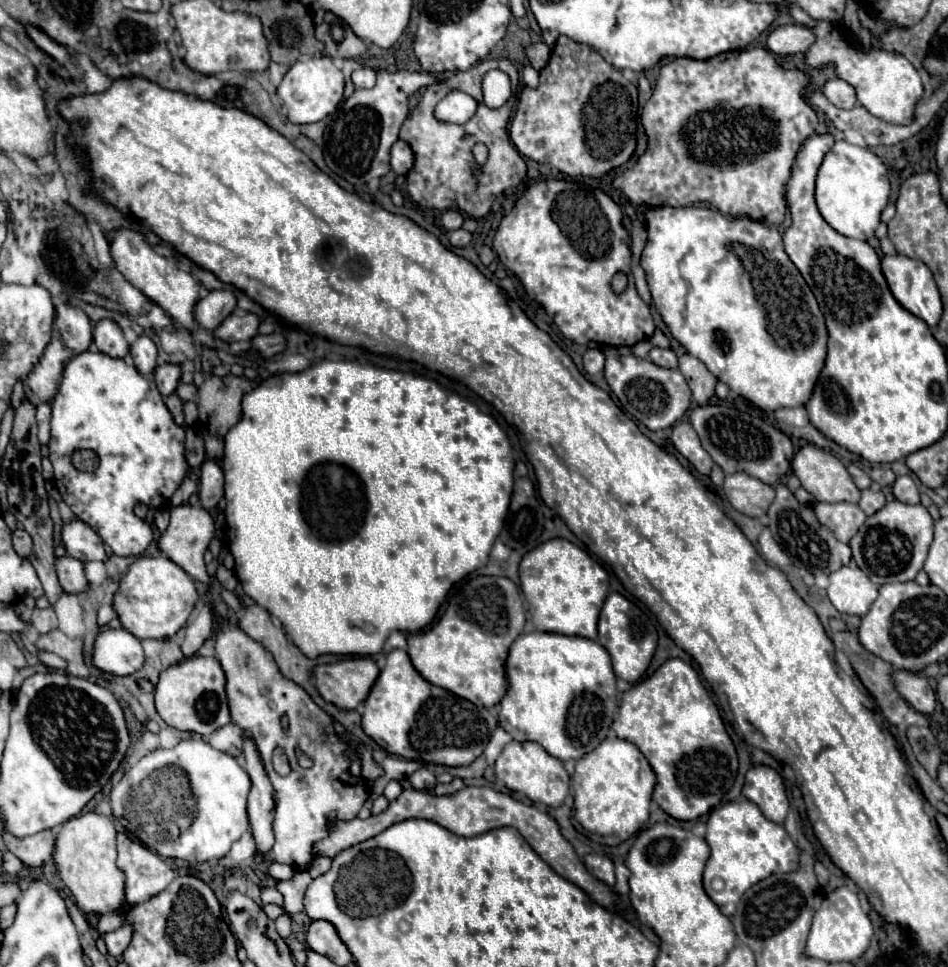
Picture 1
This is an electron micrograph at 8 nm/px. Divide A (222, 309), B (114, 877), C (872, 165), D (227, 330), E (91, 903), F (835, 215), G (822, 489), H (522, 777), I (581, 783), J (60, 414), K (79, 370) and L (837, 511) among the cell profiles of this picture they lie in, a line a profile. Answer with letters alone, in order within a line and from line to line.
A
B E
C F
D
G
H
I
J K
L

